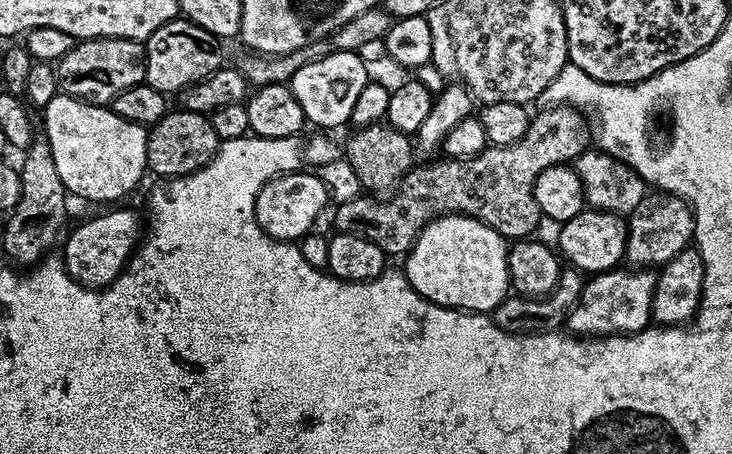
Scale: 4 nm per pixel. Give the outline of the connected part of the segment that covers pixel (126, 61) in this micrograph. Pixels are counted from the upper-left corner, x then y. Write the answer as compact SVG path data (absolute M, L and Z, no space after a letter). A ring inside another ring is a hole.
M94 38L81 40L55 65L56 82L61 93L86 103L108 106L122 90L145 83L144 54L141 41L126 38Z

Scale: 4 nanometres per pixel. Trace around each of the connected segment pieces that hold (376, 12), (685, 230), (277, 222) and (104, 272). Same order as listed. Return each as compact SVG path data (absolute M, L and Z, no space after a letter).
M382 6L362 10L362 14L358 14L358 18L350 18L350 22L346 22L346 26L342 26L335 34L324 40L314 42L310 46L302 46L302 50L292 50L290 54L281 56L244 54L248 56L244 56L238 61L238 67L249 85L256 88L271 84L288 84L294 78L294 74L298 74L298 70L302 70L302 66L306 66L310 62L318 62L318 58L326 58L335 52L359 52L361 48L368 47L370 42L383 41L384 35L391 30L393 23L394 18Z
M659 190L645 195L626 220L628 241L624 260L640 270L656 270L693 243L696 217L691 204L680 196L669 196Z
M315 171L285 172L279 176L273 176L260 187L260 192L256 195L256 221L267 236L272 236L275 240L296 242L317 227L315 226L316 219L323 214L324 207L329 207L329 204L326 186Z
M116 208L113 212L104 212L101 216L82 221L70 232L67 233L68 241L67 236L63 241L62 266L85 288L99 290L117 280L121 270L132 259L142 236L142 220L128 208Z

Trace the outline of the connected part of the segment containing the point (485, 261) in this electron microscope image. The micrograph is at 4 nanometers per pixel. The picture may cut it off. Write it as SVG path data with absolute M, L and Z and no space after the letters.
M463 214L437 216L417 234L402 271L422 298L438 306L490 314L510 292L508 249L505 237L480 220Z

